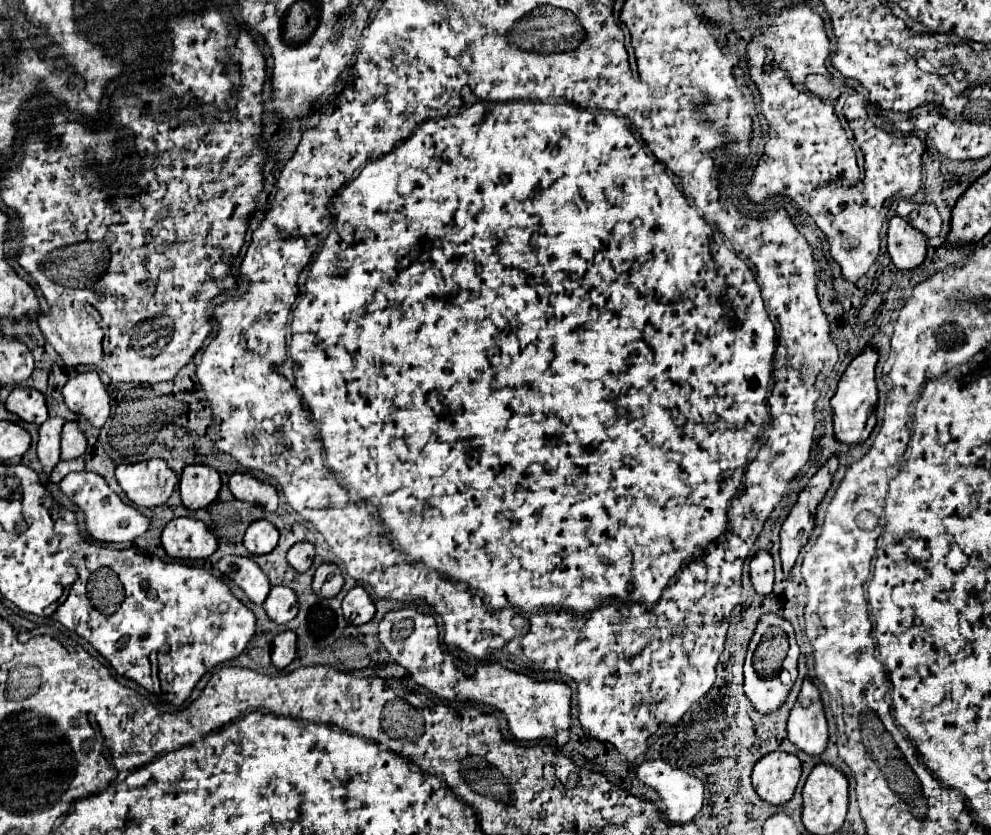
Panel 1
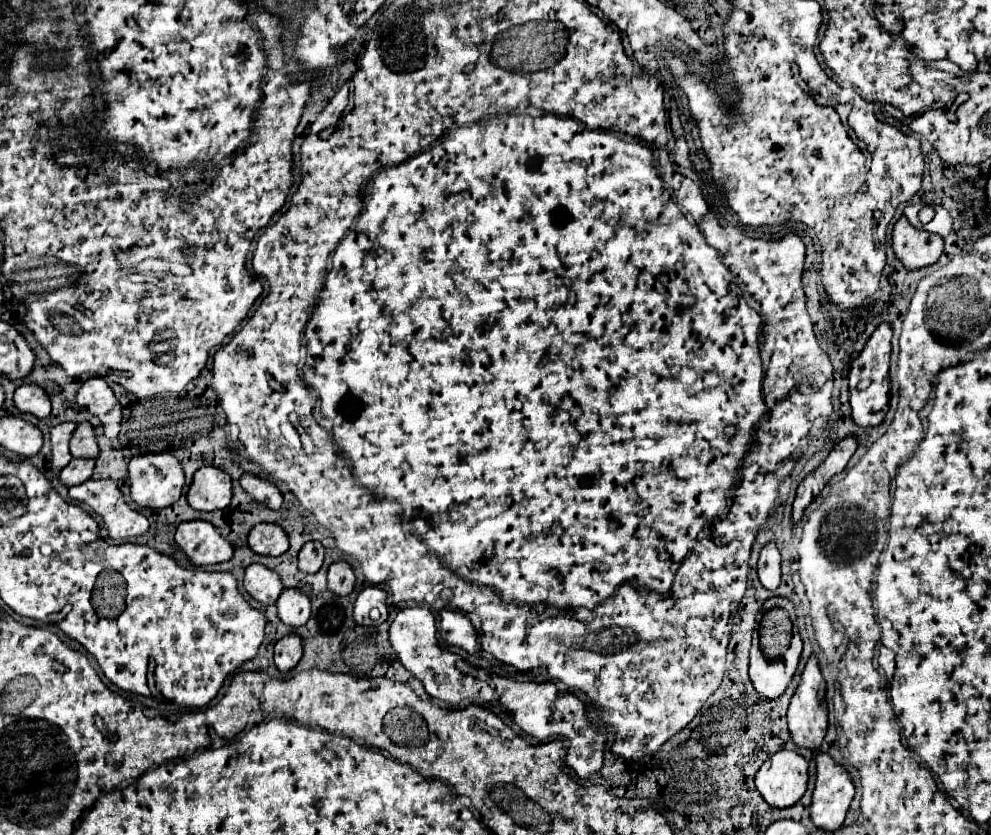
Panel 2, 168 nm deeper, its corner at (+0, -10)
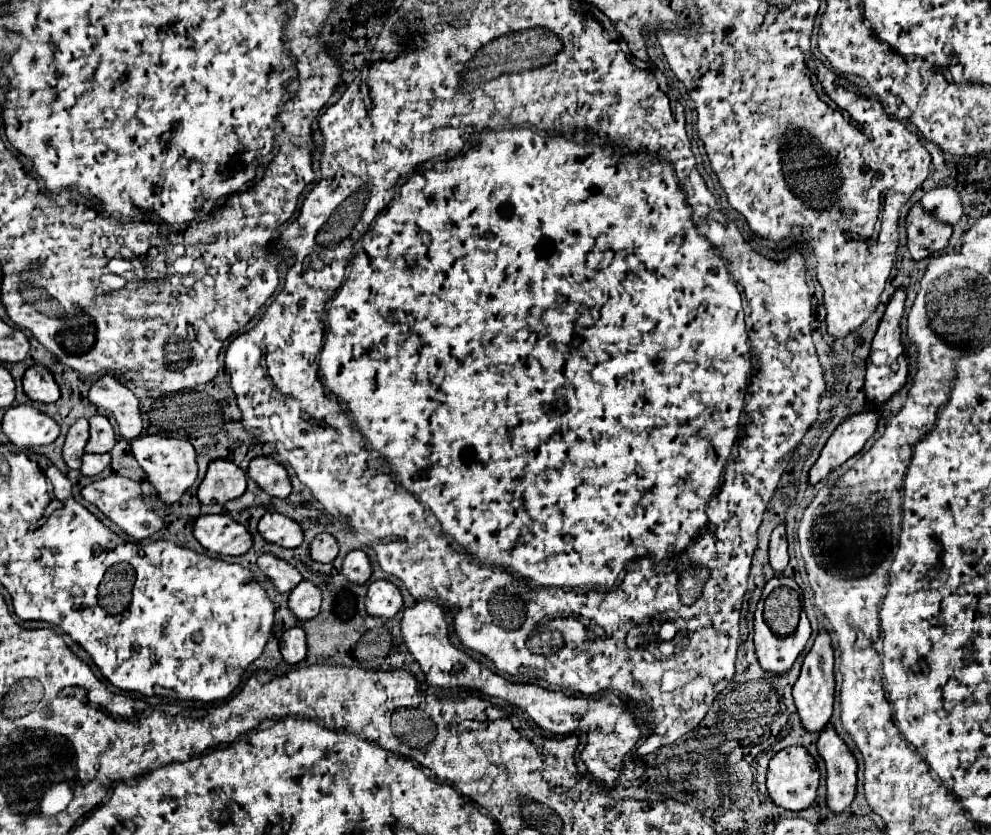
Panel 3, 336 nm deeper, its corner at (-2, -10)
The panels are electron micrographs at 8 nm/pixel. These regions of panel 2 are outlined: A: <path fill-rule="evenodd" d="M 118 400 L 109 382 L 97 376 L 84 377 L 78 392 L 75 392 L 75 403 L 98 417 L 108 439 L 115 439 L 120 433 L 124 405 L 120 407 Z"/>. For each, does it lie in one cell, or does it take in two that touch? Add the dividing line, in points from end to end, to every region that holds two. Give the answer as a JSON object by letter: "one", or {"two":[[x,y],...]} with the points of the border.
{"A":"one"}

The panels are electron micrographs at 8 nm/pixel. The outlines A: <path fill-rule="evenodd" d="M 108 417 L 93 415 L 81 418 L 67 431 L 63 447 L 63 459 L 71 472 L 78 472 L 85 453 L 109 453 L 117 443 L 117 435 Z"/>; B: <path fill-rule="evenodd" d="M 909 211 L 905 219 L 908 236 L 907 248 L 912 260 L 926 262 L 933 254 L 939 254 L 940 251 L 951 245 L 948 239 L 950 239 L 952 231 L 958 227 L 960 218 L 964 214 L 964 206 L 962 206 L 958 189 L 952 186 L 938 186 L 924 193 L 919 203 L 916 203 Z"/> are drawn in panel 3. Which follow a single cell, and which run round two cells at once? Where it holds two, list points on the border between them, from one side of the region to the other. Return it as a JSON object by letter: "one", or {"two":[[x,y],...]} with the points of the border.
{"A":{"two":[[89,418],[88,437],[84,447],[85,452]]},"B":{"two":[[919,201],[926,210],[930,211],[940,221],[947,222],[955,227]]}}

